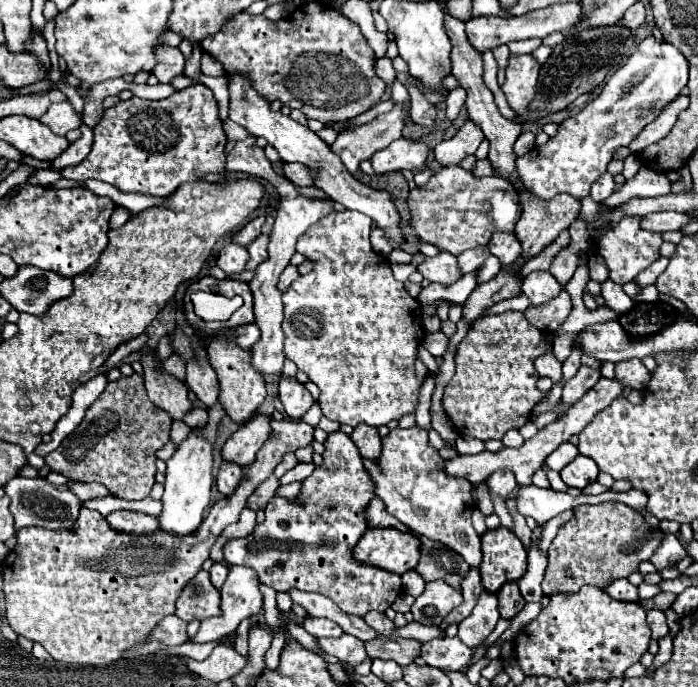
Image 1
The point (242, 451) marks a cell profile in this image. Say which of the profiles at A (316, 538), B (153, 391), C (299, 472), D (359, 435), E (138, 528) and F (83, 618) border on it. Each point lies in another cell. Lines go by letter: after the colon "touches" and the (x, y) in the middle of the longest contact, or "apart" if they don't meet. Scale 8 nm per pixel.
A: apart
B: apart
C: apart
D: apart
E: apart
F: touches (262, 445)

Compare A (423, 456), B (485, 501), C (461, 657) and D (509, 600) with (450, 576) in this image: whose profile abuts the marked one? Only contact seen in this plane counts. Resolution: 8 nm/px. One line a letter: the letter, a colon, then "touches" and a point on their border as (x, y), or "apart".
A: touches (448, 548)
B: apart
C: apart
D: apart

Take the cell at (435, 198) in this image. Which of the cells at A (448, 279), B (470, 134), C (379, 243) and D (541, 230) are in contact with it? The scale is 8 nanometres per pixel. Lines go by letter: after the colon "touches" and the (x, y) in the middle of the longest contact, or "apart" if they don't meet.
A: touches (448, 252)
B: touches (450, 166)
C: apart
D: touches (521, 209)

